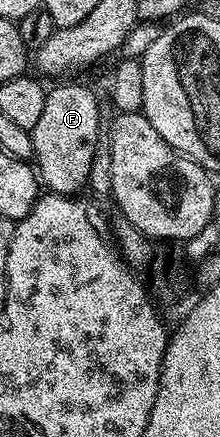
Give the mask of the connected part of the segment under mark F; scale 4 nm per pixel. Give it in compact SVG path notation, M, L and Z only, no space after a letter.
M59 82L59 84L54 89L53 87L48 91L47 97L45 98L45 106L41 109L41 118L37 122L37 126L30 128L31 137L33 138L33 150L35 151L33 157L34 167L37 169L37 175L44 185L47 184L52 193L61 196L70 196L72 194L82 193L82 188L86 189L88 187L89 181L91 179L91 167L93 166L93 158L95 157L95 148L99 145L101 139L101 133L99 133L99 100L95 97L95 92L91 88L86 88L83 84L63 84L67 82Z

